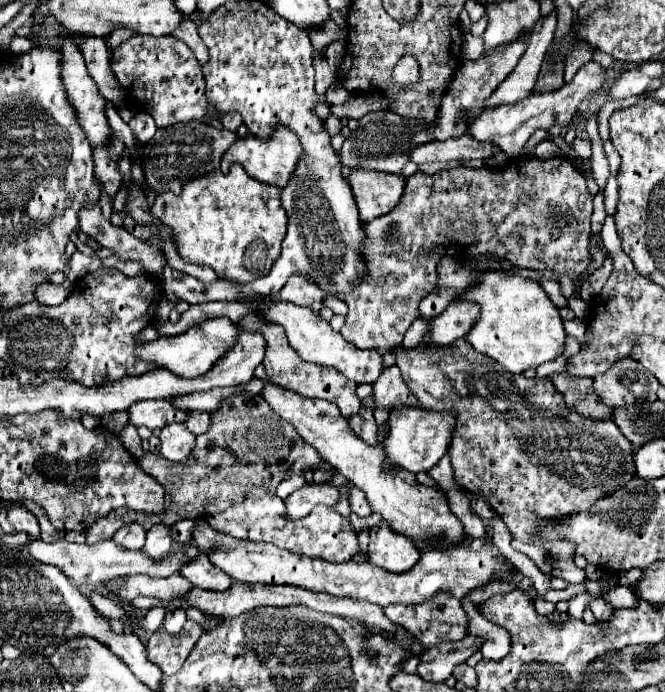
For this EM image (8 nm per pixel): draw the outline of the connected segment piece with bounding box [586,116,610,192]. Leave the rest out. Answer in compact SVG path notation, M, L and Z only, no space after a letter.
M592 116L588 122L586 122L586 130L588 130L588 136L590 136L590 142L592 142L592 176L594 176L594 182L598 184L600 192L604 190L608 178L610 178L610 170L608 170L608 160L604 156L604 148L602 148L602 140L598 136L598 126L596 126L596 116Z

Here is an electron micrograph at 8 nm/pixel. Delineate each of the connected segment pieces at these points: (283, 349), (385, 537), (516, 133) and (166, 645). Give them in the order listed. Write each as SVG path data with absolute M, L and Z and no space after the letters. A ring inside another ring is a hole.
M246 314L244 318L238 320L238 328L246 330L246 332L260 332L264 336L264 340L266 340L264 368L266 368L270 382L284 386L292 392L298 392L306 398L320 398L320 400L334 402L340 408L340 412L344 414L344 418L350 418L352 414L356 414L360 410L360 398L356 396L358 384L344 378L340 372L324 372L324 366L316 366L316 364L308 364L308 362L300 360L296 350L292 350L292 346L288 344L286 334L280 326L264 322L262 318L256 318L256 314Z
M388 522L370 528L370 562L388 572L406 572L420 560L420 550L402 534L396 534Z
M588 62L588 64L584 64L580 70L576 72L576 76L574 76L574 80L572 80L570 84L564 84L564 86L562 86L560 90L556 90L556 92L530 94L524 102L518 102L516 106L500 106L500 110L492 110L492 114L484 114L484 112L482 112L482 114L472 122L472 126L468 128L468 134L474 136L476 140L490 140L490 142L498 144L506 154L518 156L520 150L522 150L522 146L528 142L528 138L530 138L538 128L546 130L546 128L550 128L550 126L554 126L554 124L560 124L560 126L564 128L566 124L570 124L570 120L572 120L572 116L574 116L578 104L580 104L584 98L588 98L592 92L596 92L596 90L602 86L604 80L606 80L604 68L602 68L600 64L596 64L596 62Z
M188 620L184 624L184 630L180 630L180 634L174 636L176 642L168 640L168 632L164 628L160 628L150 636L150 640L146 644L148 658L152 658L152 662L156 662L156 666L160 666L160 670L166 676L172 676L182 668L190 650L198 642L200 634L202 634L200 624L196 624L192 620Z

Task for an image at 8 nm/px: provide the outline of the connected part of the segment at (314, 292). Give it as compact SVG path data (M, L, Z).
M292 278L286 282L284 290L280 290L280 294L274 294L272 298L284 298L288 302L312 306L312 310L318 312L322 308L324 296L326 294L310 278Z

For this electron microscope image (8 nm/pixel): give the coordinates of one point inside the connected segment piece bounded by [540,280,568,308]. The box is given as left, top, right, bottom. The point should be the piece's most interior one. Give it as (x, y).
(551, 287)

